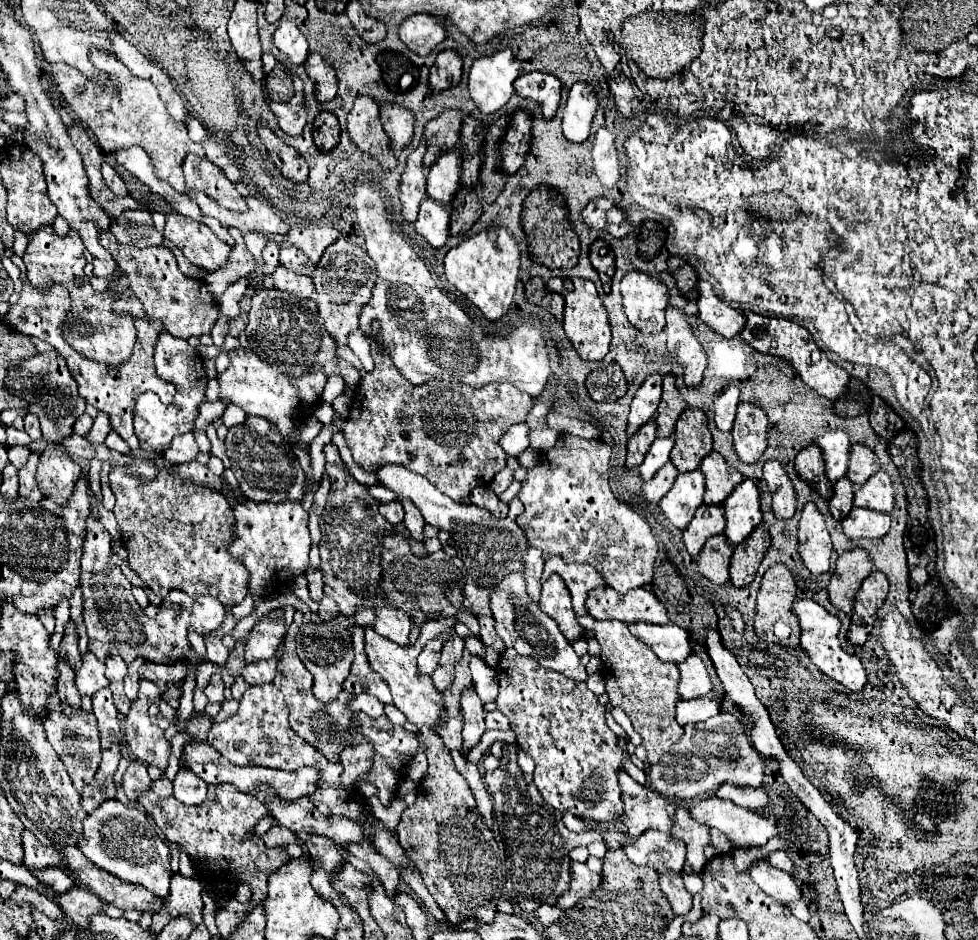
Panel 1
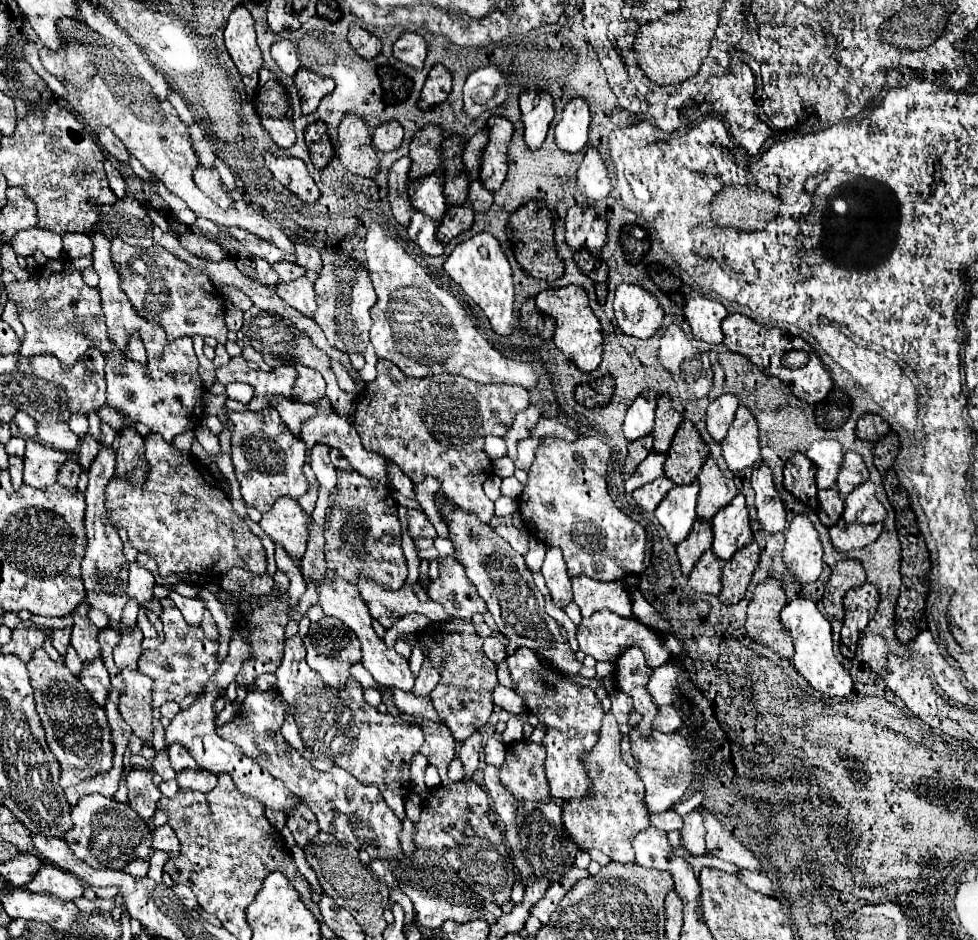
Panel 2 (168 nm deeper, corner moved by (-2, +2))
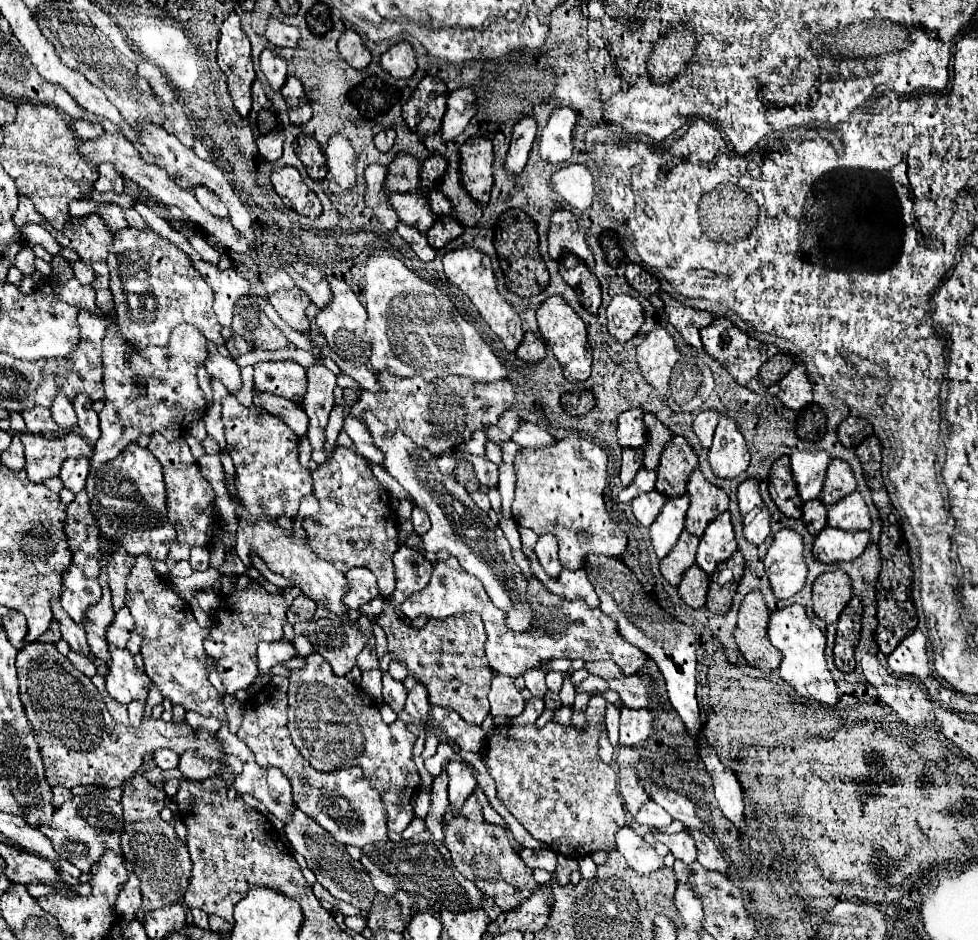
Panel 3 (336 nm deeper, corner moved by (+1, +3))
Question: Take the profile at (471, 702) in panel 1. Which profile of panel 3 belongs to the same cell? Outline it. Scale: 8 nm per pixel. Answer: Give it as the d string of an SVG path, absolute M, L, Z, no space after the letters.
M451 761L447 765L447 775L449 775L449 807L457 811L459 807L463 807L465 799L473 793L477 781L473 777L473 767L469 763Z

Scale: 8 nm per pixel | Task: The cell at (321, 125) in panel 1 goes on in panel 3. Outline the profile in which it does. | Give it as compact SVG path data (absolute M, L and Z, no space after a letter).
M301 135L299 137L299 149L297 149L299 159L303 161L307 175L311 179L323 179L327 175L327 165L325 165L325 155L319 147L319 143L309 137L309 135Z

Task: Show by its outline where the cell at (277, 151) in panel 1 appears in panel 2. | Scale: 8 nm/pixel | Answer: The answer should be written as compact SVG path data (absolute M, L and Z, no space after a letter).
M264 152L266 166L270 172L290 190L294 192L300 200L304 202L314 202L320 192L318 186L314 184L306 164L300 158L288 158L288 156L274 156L272 152Z

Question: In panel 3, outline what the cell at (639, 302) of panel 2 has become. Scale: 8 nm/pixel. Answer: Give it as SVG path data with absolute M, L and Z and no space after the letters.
M615 295L607 307L607 329L615 341L623 343L637 335L643 325L643 309L631 295Z

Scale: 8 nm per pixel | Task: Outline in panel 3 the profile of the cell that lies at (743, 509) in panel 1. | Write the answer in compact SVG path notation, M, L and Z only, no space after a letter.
M725 511L715 521L709 523L705 535L701 537L701 543L697 547L697 565L711 575L719 563L723 563L727 557L731 557L737 551L737 541L733 535L731 515Z

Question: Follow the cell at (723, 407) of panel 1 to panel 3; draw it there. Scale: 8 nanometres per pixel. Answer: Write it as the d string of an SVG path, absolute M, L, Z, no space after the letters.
M701 411L693 421L693 431L699 437L699 443L703 449L711 447L711 439L715 433L715 427L719 423L719 413L715 411Z

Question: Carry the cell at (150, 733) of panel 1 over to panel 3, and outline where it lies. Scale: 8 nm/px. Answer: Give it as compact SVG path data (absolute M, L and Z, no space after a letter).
M109 643L109 653L111 653L111 661L107 663L109 675L105 677L109 695L125 705L131 701L145 703L147 685L151 683L151 679L137 671L133 655L127 649L119 649L113 643Z

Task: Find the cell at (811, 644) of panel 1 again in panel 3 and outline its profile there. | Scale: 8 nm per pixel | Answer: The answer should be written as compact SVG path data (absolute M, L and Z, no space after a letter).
M789 605L781 611L773 611L771 617L769 617L769 625L767 625L767 637L771 641L771 645L775 649L781 651L783 659L781 659L781 665L779 665L779 677L789 683L801 697L805 699L817 699L817 701L823 701L823 703L829 703L829 705L835 705L837 703L837 685L827 669L827 663L825 663L825 635L823 631L819 631L813 621L809 619L809 615L805 613L805 609L801 605Z

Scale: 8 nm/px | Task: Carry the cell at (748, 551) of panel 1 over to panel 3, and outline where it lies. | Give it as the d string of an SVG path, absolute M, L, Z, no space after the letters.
M739 551L731 559L717 565L717 569L711 575L707 603L705 603L705 607L711 613L723 615L729 611L737 585L743 577L743 569L745 569L745 561L743 555L739 555Z

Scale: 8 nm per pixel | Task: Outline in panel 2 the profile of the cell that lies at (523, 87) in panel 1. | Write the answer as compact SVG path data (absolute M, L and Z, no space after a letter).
M532 90L520 94L520 110L524 122L524 138L528 148L538 150L548 134L548 122L554 118L554 98L546 90Z

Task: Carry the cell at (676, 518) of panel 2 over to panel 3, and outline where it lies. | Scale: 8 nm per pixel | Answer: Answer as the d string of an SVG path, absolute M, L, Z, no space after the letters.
M681 495L675 499L667 499L663 511L659 513L659 517L655 519L655 523L649 527L649 537L653 543L653 551L659 559L663 559L673 545L677 543L681 531L683 531L683 523L685 523L685 513L689 507L689 497Z

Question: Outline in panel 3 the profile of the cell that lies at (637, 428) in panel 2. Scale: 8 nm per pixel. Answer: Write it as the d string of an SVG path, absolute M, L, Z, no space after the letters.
M629 409L619 415L619 425L617 425L617 439L619 445L631 447L631 449L641 449L645 443L645 427L643 427L643 409Z

